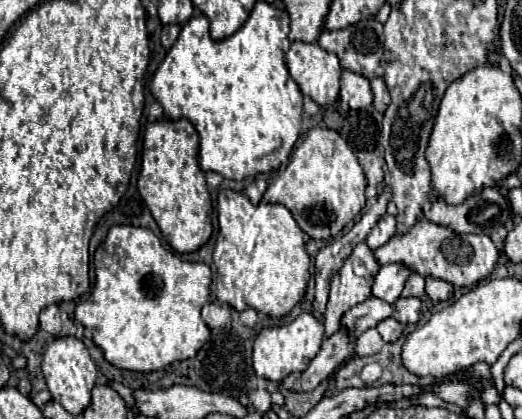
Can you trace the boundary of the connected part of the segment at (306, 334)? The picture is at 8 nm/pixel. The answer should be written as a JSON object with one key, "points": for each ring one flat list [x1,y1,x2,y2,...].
{"points":[[302,313,292,323,286,323,286,325,264,327,254,341,252,367,256,375,278,383,294,371,304,371,314,359,314,355,320,351,322,335,324,335,324,325,312,313]]}

